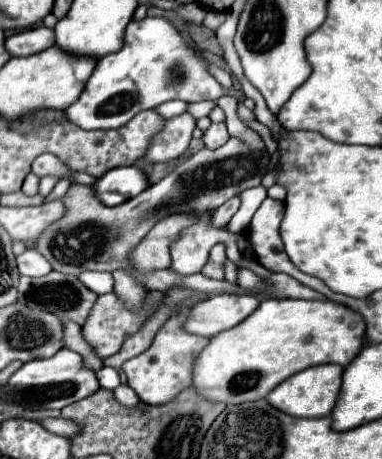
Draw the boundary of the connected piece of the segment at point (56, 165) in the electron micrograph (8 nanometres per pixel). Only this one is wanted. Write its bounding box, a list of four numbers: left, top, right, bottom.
[32,155,72,179]

